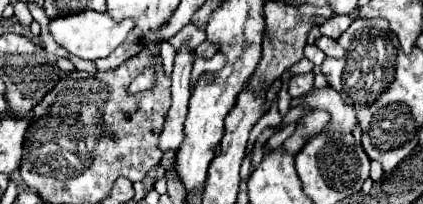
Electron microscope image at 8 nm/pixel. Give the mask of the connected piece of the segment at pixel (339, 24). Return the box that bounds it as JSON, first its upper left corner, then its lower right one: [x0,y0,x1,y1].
[323,16,351,38]

